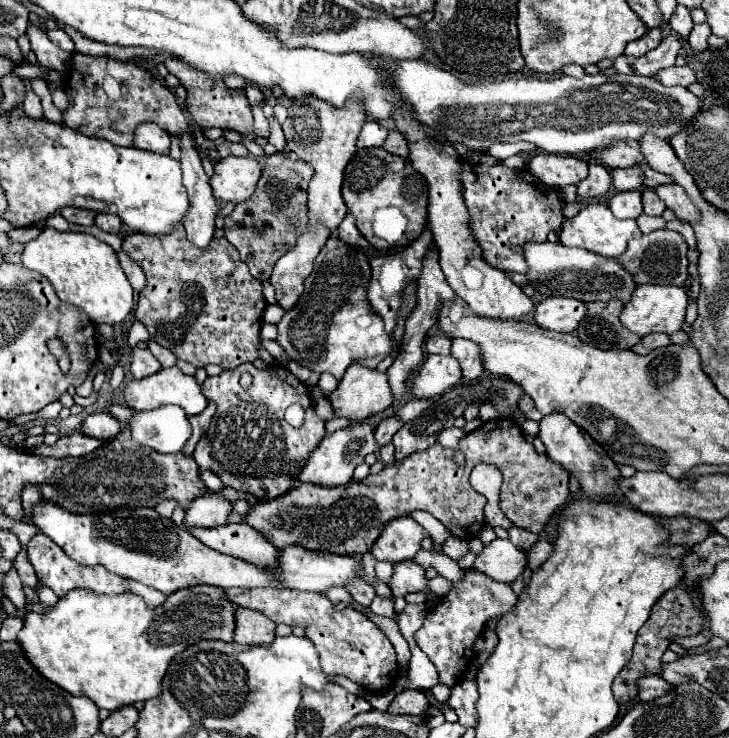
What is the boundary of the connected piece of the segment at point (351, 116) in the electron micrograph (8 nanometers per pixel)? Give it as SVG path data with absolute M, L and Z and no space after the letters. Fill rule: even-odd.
M320 98L292 100L282 130L286 136L286 148L296 152L300 160L310 162L314 168L314 176L308 186L310 222L322 222L330 230L334 230L344 220L348 210L340 194L342 178L344 178L346 164L356 152L356 140L364 122L366 122L366 114L364 110L360 110L360 102L356 102L356 98L352 98L352 102L348 102L348 106L342 108L328 106L328 102L320 102Z

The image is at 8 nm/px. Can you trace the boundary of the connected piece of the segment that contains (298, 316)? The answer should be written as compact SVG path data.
M328 238L326 246L320 250L314 262L314 272L306 280L306 290L300 302L278 322L278 332L280 332L278 344L286 350L286 354L300 366L306 366L308 370L318 374L328 372L338 380L344 376L346 368L354 362L368 368L376 368L378 362L390 356L394 352L392 336L384 330L382 318L370 310L370 304L366 300L368 280L370 280L368 256L360 248L352 248L338 238Z

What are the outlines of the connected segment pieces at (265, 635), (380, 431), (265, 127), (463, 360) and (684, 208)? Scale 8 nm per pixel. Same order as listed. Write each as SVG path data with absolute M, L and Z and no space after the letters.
M238 608L236 610L236 634L234 642L238 644L270 644L274 640L276 624L266 618L264 614L250 610L250 608Z
M390 416L390 418L384 418L380 424L378 424L378 428L376 428L376 432L374 432L374 436L376 436L376 442L378 442L378 446L384 446L384 444L390 444L392 442L392 436L402 428L402 420L398 418L398 416Z
M258 105L252 108L253 130L259 137L268 138L270 135L269 123L266 120L262 108Z
M462 338L452 340L452 356L460 362L460 370L462 370L464 382L476 380L484 372L482 358L480 358L480 352L476 348L478 346L472 344L470 340L462 340Z
M664 184L664 186L656 186L654 192L662 198L662 202L670 210L674 210L678 220L684 220L688 224L698 222L700 212L696 210L696 206L692 204L692 200L688 198L688 194L684 192L682 186L678 186L678 184Z

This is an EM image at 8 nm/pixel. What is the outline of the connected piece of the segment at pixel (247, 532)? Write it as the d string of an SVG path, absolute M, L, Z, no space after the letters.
M230 522L208 530L190 530L190 534L216 552L252 564L272 566L278 560L278 550L260 532L252 530L252 526L248 526L246 522L238 522L238 524Z

